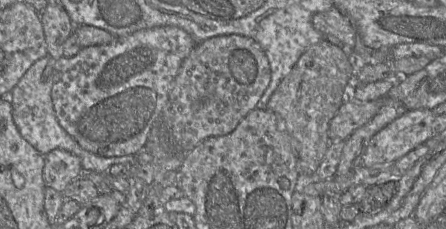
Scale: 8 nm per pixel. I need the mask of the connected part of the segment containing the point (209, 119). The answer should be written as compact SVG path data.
M235 34L206 39L197 43L184 59L174 79L159 121L170 134L173 146L182 153L188 153L210 137L230 134L250 111L256 109L270 79L269 61L260 45L253 39Z

